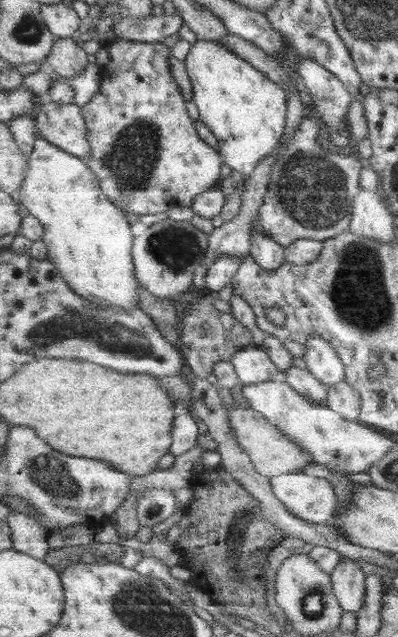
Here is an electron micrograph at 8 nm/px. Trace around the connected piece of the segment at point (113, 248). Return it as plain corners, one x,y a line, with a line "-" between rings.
36,128
33,154
19,194
25,213
34,215
44,225
43,242
49,251
48,259
53,261
74,292
100,307
124,310
141,304
133,257
135,237
127,214
106,196
97,174
81,157
51,144

